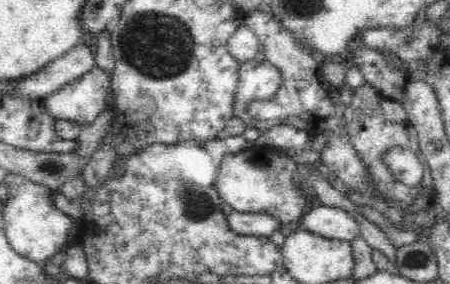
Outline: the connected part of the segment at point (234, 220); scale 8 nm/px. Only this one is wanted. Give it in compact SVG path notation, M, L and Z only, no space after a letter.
M233 211L226 216L226 219L228 219L230 229L242 235L262 235L270 237L271 234L274 234L282 226L276 215L266 211Z

